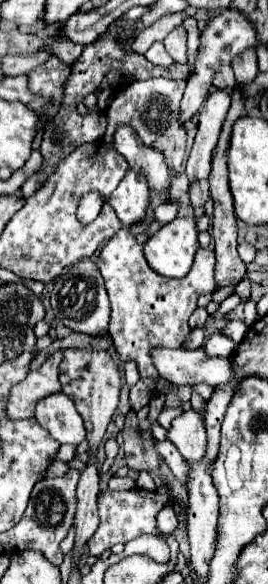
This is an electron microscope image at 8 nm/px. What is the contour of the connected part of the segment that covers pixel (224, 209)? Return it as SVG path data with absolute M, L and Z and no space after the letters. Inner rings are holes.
M236 85L232 89L232 105L230 105L230 111L226 115L226 121L222 125L222 133L220 133L220 139L218 139L218 145L214 149L214 157L212 157L212 171L210 171L210 177L208 177L208 183L210 183L210 197L214 201L214 217L212 217L212 237L216 241L216 285L220 287L226 287L226 285L234 285L244 277L246 273L246 263L238 257L238 243L236 243L236 215L234 215L234 205L232 205L232 193L230 193L230 185L228 185L228 167L226 167L226 161L228 161L228 147L230 147L230 137L232 137L232 125L234 121L238 121L240 117L246 117L246 109L244 109L244 103L246 103L246 97L242 93L242 87Z

